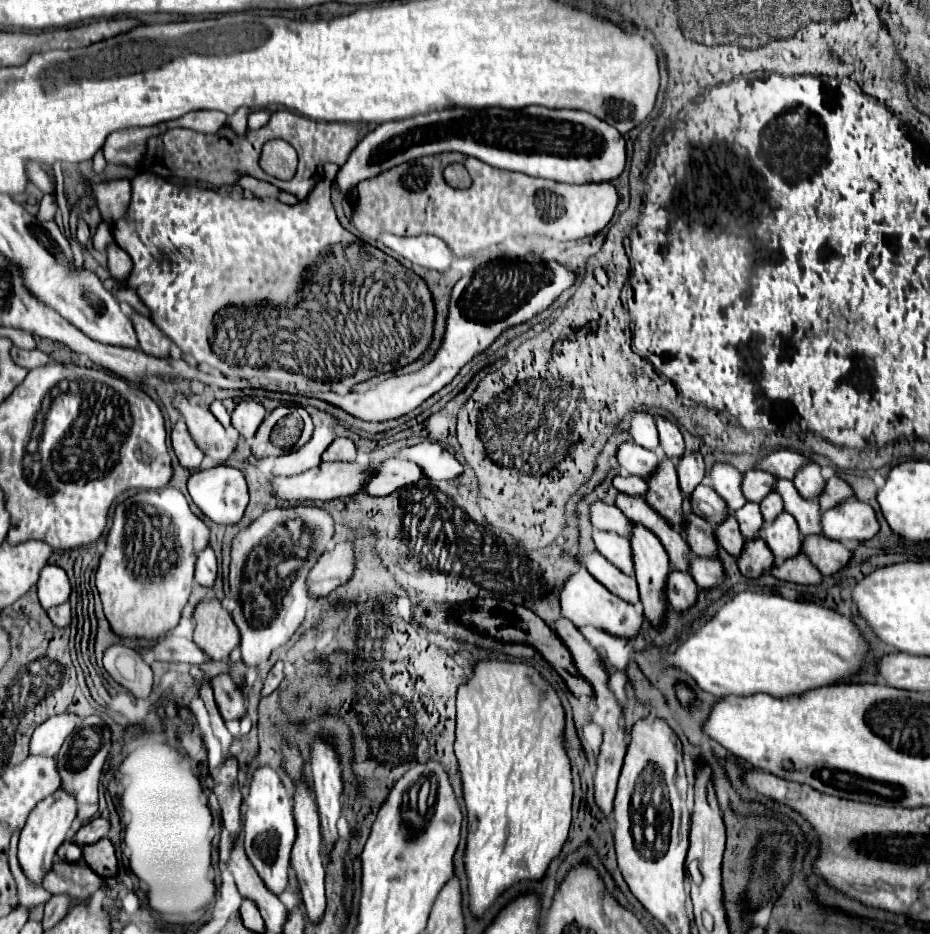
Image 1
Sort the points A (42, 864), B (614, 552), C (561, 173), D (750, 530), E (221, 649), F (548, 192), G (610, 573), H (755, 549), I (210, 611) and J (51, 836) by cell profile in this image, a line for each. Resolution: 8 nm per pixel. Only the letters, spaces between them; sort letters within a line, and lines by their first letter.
A J
B
C
D
E I
F
G
H

